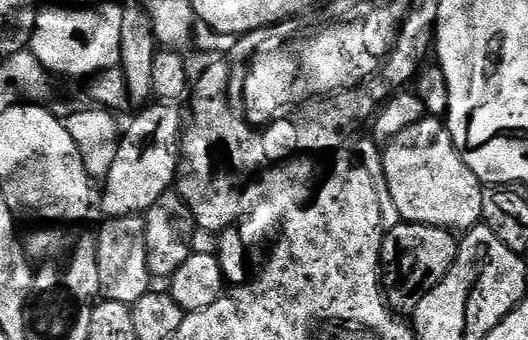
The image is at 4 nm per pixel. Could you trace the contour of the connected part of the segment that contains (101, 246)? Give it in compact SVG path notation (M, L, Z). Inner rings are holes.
M146 216L108 217L99 233L94 234L97 247L97 279L99 295L104 301L133 306L137 299L152 292L153 278L149 271L149 247L145 247Z

